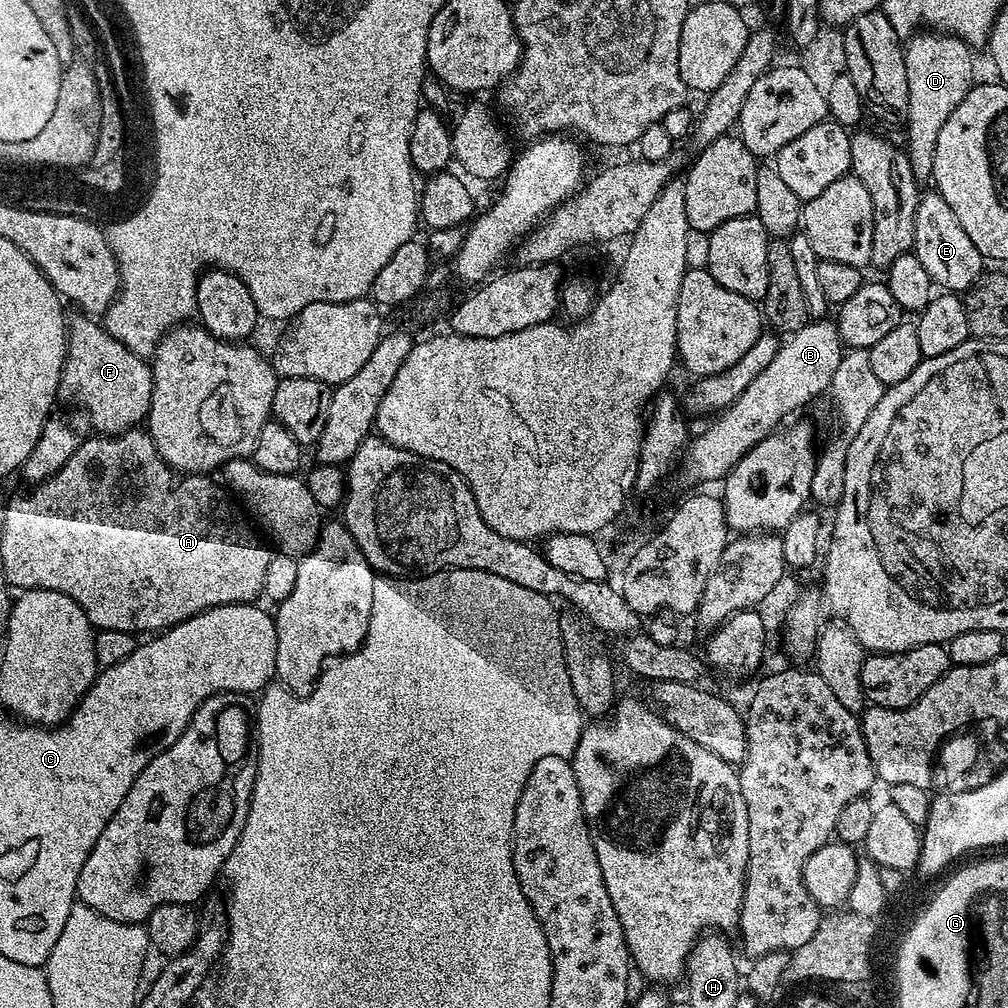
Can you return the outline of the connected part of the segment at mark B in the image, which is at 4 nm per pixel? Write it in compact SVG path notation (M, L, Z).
M831 319L812 320L804 324L802 330L791 333L781 343L778 354L774 354L774 362L770 362L770 366L766 366L766 370L762 370L762 374L758 374L758 378L754 378L754 382L750 382L750 386L746 386L746 390L742 390L740 397L730 407L725 408L723 412L719 413L711 421L713 424L697 440L695 437L687 445L686 451L678 464L678 472L680 468L681 478L688 484L704 484L707 480L723 481L728 471L754 445L765 440L767 436L772 435L789 419L787 416L791 412L796 412L799 408L806 407L811 400L816 400L820 395L823 394L824 396L829 391L831 378L834 377L834 370L842 362L845 351L846 345L840 341L840 332Z

